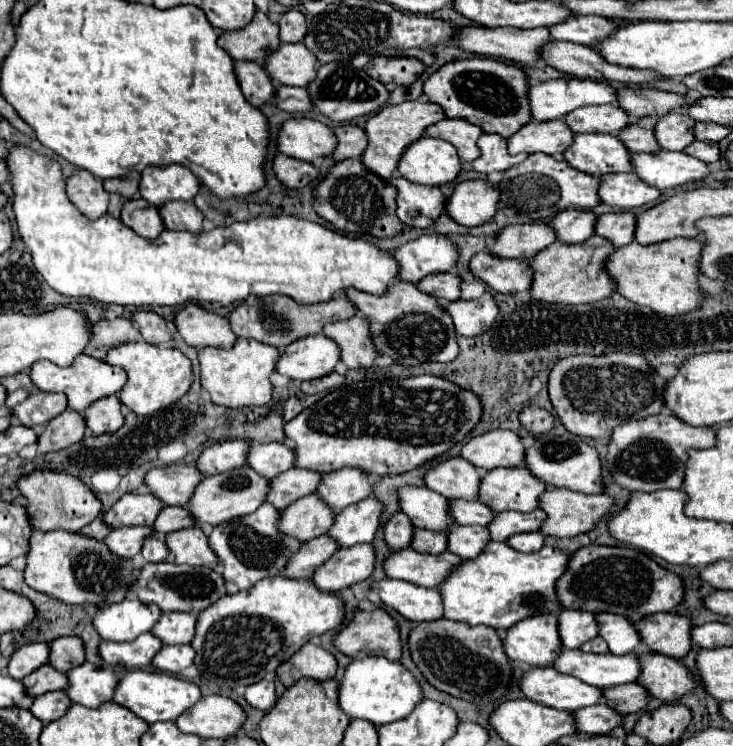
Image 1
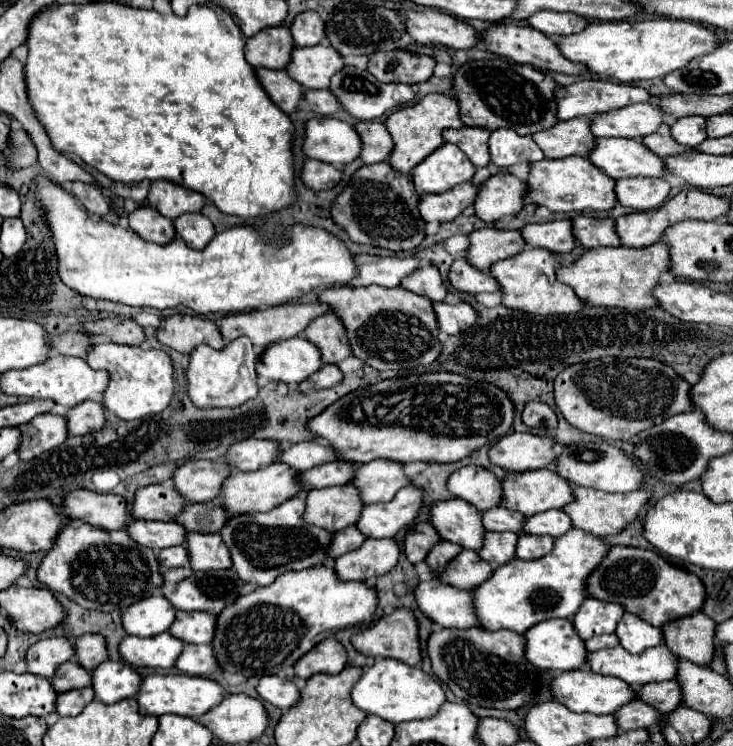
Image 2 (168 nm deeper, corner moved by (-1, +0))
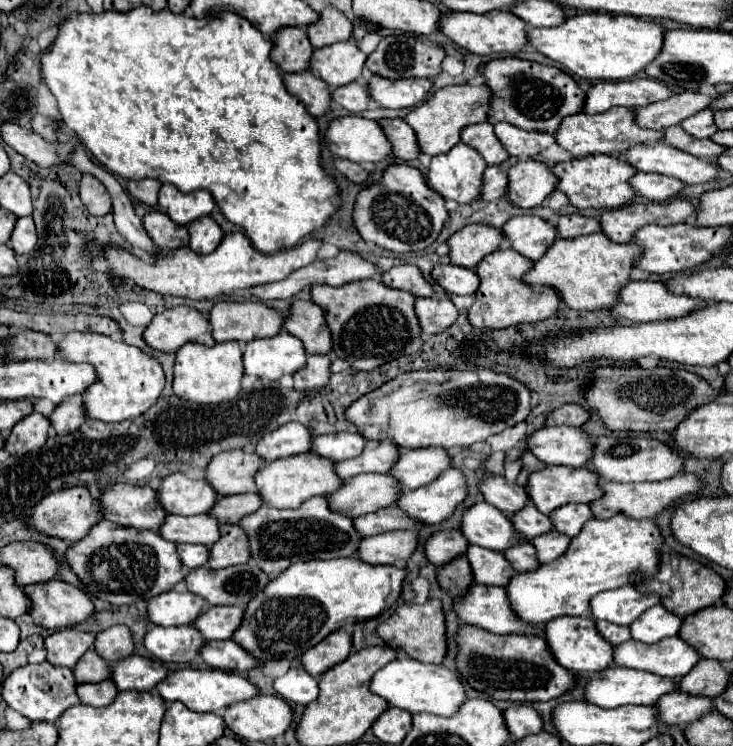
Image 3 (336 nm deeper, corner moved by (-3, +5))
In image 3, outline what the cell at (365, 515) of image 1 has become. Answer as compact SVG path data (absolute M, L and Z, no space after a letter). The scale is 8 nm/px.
M449 468L429 486L403 492L393 506L421 524L437 524L451 516L455 506L465 498L465 478L459 470Z

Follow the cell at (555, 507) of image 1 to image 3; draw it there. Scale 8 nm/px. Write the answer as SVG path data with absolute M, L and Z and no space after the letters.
M679 474L673 476L669 480L661 480L661 482L641 482L641 484L617 484L617 482L599 482L599 488L603 490L603 496L599 500L595 500L591 506L593 516L595 518L611 518L613 514L625 514L627 518L633 520L643 520L643 518L653 518L657 512L661 512L663 508L671 506L673 502L695 494L701 486L701 480L693 474Z

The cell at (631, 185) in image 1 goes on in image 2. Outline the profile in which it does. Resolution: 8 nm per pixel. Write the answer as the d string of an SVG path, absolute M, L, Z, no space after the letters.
M649 177L619 179L615 185L619 203L639 211L661 207L669 191L671 191L671 185L665 179L649 179Z

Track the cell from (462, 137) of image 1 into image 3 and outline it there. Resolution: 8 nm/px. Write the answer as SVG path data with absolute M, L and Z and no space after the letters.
M489 122L465 126L461 130L461 142L475 148L485 158L487 164L501 164L503 160L509 158L509 154L503 150L503 146L497 140L493 126Z

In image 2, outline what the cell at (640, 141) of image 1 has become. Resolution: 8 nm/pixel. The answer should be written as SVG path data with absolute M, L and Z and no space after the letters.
M663 123L663 127L659 127L659 131L657 131L655 135L647 135L647 137L643 139L643 143L645 143L651 151L659 153L663 159L665 159L665 157L679 155L679 153L685 153L685 151L693 151L691 147L677 143L677 141L671 137L671 131L669 131L669 127L667 127L665 123Z

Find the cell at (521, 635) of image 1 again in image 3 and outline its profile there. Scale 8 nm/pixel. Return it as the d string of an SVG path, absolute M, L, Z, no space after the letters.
M555 618L545 624L545 640L557 664L575 672L599 672L613 664L613 646L605 642L591 618Z

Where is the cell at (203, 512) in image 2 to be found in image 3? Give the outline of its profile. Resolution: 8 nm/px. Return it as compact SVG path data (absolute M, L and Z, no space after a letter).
M237 494L237 496L223 496L217 500L217 506L209 514L213 514L219 524L237 524L245 514L253 514L263 506L257 494Z

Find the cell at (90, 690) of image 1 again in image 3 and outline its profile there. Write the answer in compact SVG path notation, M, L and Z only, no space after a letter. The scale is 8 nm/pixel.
M137 654L123 658L111 670L111 680L117 686L117 690L151 692L157 686L157 682L161 682L165 676L167 668L159 660L143 658Z

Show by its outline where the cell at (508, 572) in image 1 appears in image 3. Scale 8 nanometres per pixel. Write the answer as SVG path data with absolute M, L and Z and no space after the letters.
M617 514L613 520L597 520L591 518L583 528L581 534L571 538L569 550L557 558L557 562L539 564L539 568L531 572L517 572L505 586L509 594L509 606L513 612L517 612L517 618L521 618L527 624L545 624L557 616L589 616L589 598L603 590L621 588L629 582L631 574L639 570L641 574L653 574L657 570L659 562L659 546L663 544L663 538L653 524L653 520L627 520L625 516Z

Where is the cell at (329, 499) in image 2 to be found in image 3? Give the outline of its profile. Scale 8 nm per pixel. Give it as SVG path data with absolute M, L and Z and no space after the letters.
M359 474L345 480L339 490L327 496L327 500L333 512L357 518L393 504L399 496L397 490L399 488L389 474Z

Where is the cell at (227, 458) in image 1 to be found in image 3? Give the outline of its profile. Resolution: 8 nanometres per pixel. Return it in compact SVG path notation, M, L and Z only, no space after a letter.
M289 422L269 434L265 434L257 446L255 452L259 454L259 458L263 458L265 462L269 460L277 460L277 458L287 458L293 454L303 454L311 450L311 432L297 422Z

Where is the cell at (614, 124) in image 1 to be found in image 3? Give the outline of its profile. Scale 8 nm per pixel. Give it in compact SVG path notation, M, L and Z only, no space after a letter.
M683 92L667 98L665 102L653 102L649 106L641 106L635 110L637 124L647 130L665 130L673 124L679 124L687 116L705 110L711 104L711 96L703 96L699 92Z

